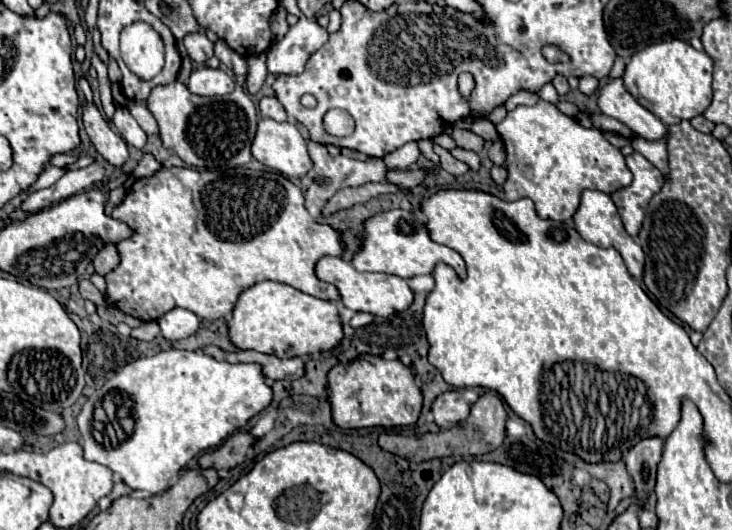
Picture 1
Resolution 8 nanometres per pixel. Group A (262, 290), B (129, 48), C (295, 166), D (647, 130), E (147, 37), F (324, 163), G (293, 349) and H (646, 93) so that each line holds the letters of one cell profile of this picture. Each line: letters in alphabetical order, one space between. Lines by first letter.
A G
B E
C
D
F
H

